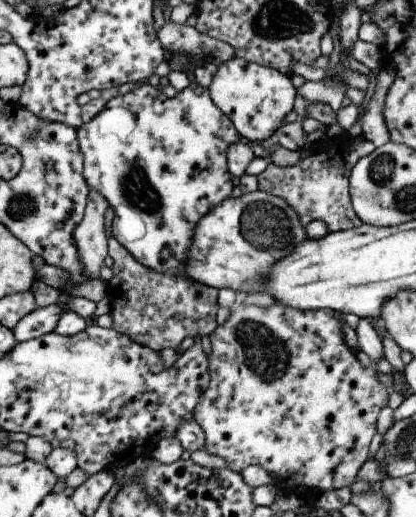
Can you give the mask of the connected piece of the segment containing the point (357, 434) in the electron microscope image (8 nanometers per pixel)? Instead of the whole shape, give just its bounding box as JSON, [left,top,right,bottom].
[194,305,391,498]

